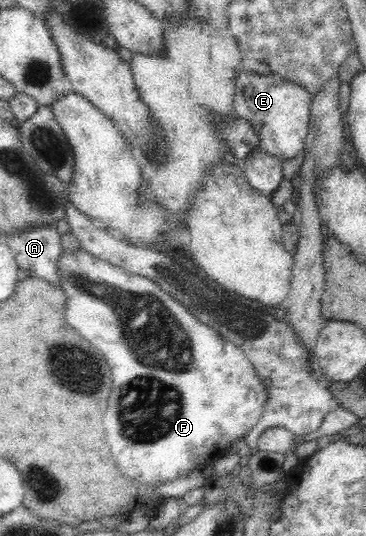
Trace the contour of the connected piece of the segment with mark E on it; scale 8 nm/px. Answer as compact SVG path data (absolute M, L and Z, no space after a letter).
M238 68L234 105L237 118L247 122L258 135L262 150L281 161L302 155L311 116L311 96L303 86L287 82L277 74L258 75Z

